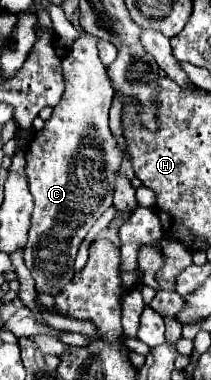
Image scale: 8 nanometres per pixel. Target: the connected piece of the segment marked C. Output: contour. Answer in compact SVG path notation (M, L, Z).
M85 29L73 41L63 59L65 93L45 127L33 135L27 147L27 177L35 197L25 263L39 293L57 295L73 277L75 255L93 223L113 205L113 183L123 161L123 151L109 129L113 85L97 57L97 41Z

